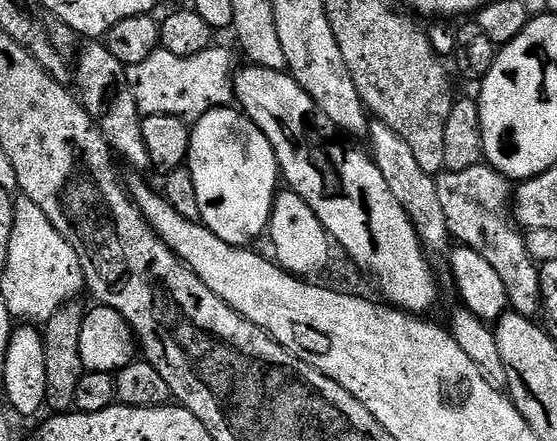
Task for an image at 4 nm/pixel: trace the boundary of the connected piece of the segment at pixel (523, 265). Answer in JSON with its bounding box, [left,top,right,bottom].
[436,162,541,317]

